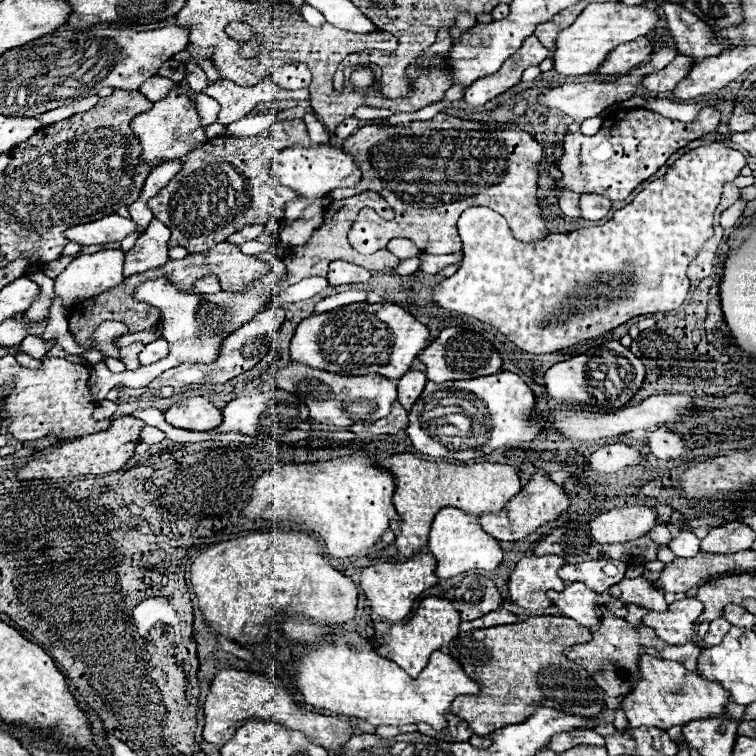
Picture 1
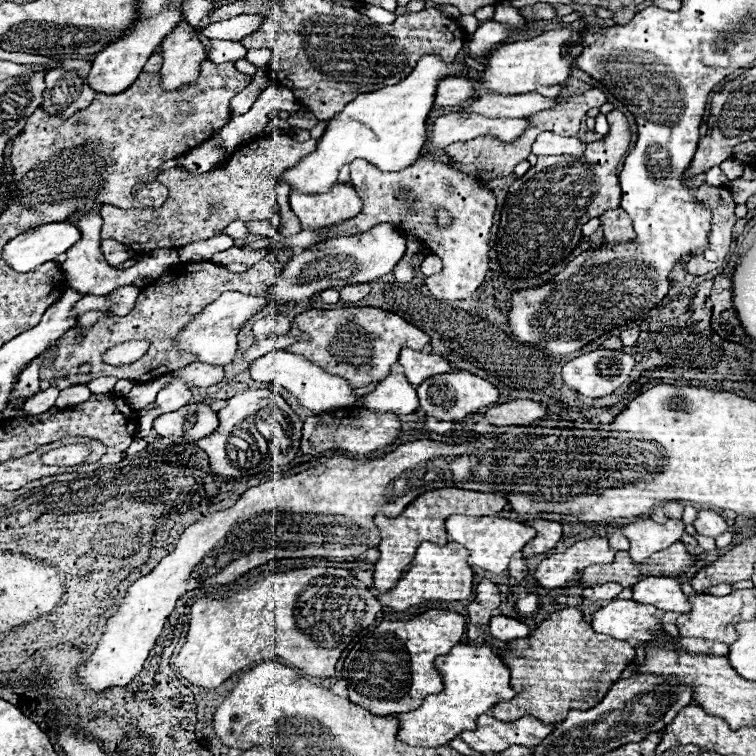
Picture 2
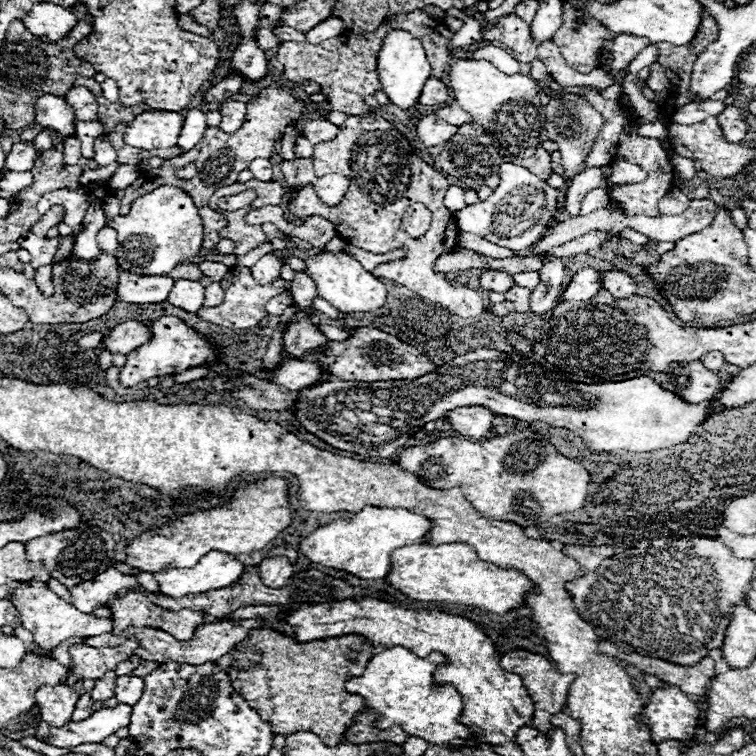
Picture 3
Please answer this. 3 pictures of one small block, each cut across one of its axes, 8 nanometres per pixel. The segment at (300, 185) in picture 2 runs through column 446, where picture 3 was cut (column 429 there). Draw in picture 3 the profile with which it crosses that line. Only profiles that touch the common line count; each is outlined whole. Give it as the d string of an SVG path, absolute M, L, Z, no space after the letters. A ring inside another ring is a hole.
M390 30L378 50L376 56L376 68L378 68L378 78L382 84L384 94L388 100L400 108L412 108L422 92L424 82L432 74L432 66L424 54L424 48L420 40L416 40L412 34L404 30Z

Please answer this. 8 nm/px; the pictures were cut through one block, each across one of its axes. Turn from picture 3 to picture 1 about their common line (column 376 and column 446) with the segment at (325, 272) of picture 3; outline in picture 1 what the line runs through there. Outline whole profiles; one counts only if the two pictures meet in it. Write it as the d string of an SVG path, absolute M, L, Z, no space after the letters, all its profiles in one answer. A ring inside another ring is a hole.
M716 142L716 146L694 148L694 150L686 152L678 162L674 162L662 178L650 182L628 206L624 206L618 212L614 212L612 220L608 220L606 224L590 226L590 228L580 228L580 230L566 232L566 234L548 234L544 240L530 242L530 244L514 240L506 220L500 214L496 214L494 210L484 208L484 206L472 206L472 208L462 212L462 216L460 216L457 222L458 233L463 244L462 268L454 276L450 276L444 282L440 282L438 286L434 286L432 288L432 298L434 298L434 302L438 302L446 310L454 310L458 314L466 314L466 316L478 318L478 320L482 320L486 324L492 324L510 342L514 342L518 348L522 348L522 350L526 350L530 354L552 354L552 352L570 348L570 346L574 346L578 342L584 342L588 338L602 336L604 332L614 330L616 326L628 322L630 318L636 318L636 316L642 316L642 314L656 314L656 312L676 310L678 306L682 306L682 302L686 300L686 294L690 290L690 280L686 276L686 270L688 270L690 262L698 256L698 252L704 246L704 242L714 236L714 212L716 212L716 208L720 204L720 198L722 198L722 186L728 180L734 180L746 164L748 164L748 158L742 152L726 148L720 142Z

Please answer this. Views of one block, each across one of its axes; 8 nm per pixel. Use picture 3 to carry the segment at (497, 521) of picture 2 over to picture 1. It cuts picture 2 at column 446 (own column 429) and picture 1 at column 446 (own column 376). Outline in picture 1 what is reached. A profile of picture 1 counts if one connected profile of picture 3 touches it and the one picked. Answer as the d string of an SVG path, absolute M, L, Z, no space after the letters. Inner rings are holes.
M442 508L430 528L428 538L428 550L436 556L438 578L452 578L466 570L494 570L502 562L502 548L498 546L498 540L484 532L484 528L478 524L476 516L468 516L458 508Z

